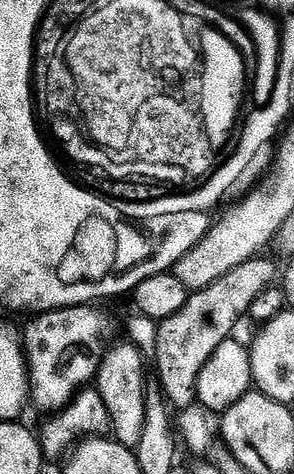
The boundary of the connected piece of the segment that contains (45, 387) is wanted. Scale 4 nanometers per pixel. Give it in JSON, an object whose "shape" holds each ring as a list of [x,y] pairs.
{"shape":[[[93,306],[55,308],[52,312],[40,312],[22,329],[22,346],[26,353],[27,371],[30,375],[30,395],[37,403],[54,406],[66,403],[88,382],[94,381],[99,370],[100,357],[105,351],[103,344],[103,318]]]}

